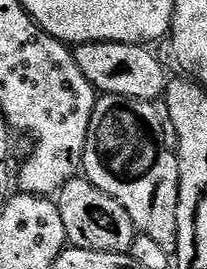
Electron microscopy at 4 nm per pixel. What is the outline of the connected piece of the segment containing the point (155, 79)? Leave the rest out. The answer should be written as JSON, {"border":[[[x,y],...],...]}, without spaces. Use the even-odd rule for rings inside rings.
{"border":[[[81,43],[74,48],[77,65],[81,65],[81,73],[85,73],[96,92],[155,101],[167,89],[169,72],[151,51],[154,50],[150,46],[138,43]]]}

